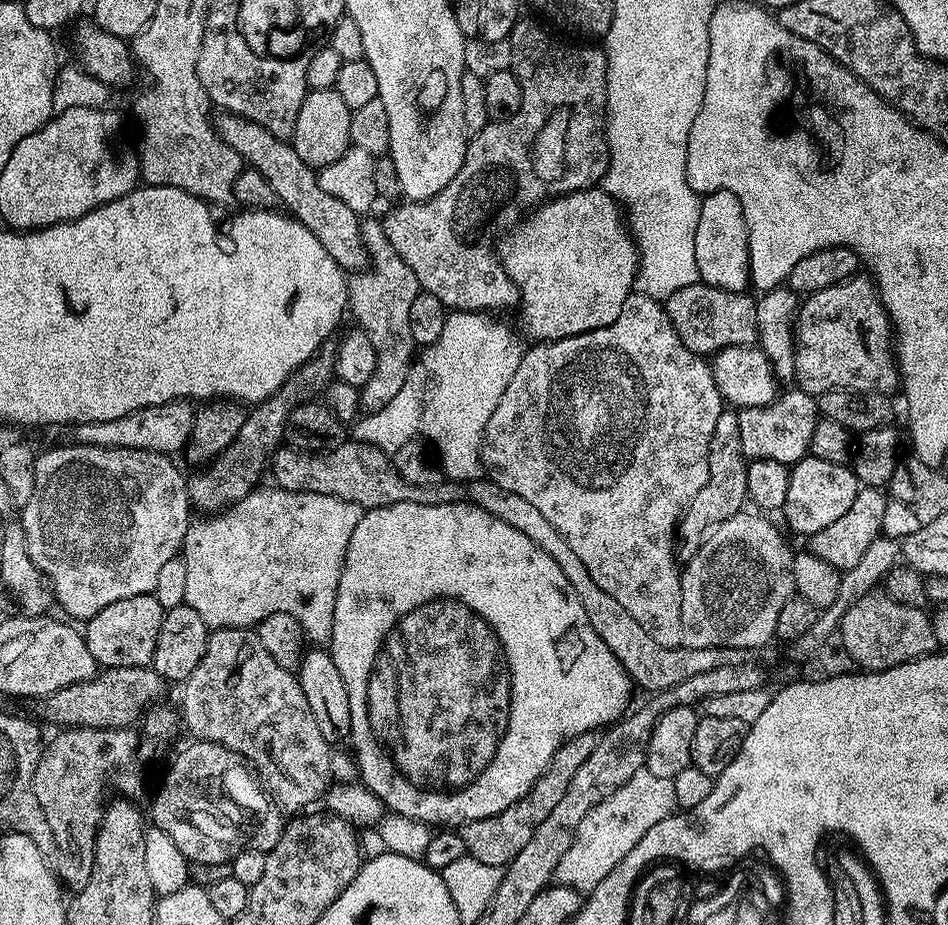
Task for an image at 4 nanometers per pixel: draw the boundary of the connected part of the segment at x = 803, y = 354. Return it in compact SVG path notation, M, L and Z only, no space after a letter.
M857 274L826 290L807 293L794 316L794 335L795 383L802 391L809 392L812 396L819 398L823 392L835 388L850 388L853 392L892 394L895 388L897 391L901 387L900 369L896 367L894 333L871 275Z

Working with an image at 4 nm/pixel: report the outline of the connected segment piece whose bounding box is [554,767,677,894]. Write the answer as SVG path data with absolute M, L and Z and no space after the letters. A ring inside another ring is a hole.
M646 767L638 769L625 784L595 804L582 822L578 822L570 848L562 854L562 862L558 862L556 867L555 883L581 894L593 892L598 882L602 882L602 878L606 878L606 874L610 874L610 870L614 870L614 866L618 866L618 862L622 862L622 858L642 842L642 834L646 834L650 826L658 826L662 818L676 811L672 781L650 774Z

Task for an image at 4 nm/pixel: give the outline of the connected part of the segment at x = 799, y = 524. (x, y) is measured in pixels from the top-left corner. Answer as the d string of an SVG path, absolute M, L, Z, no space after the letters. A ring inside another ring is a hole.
M807 455L790 468L790 486L786 489L786 502L782 509L782 517L788 523L789 533L797 532L801 538L818 534L826 526L831 526L842 514L854 506L854 498L862 485L856 473L848 464L822 462L822 458Z

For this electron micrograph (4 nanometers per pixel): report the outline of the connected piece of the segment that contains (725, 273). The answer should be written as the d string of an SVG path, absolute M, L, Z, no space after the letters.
M730 190L707 193L701 199L698 214L698 230L694 234L694 262L698 262L698 274L703 283L727 292L743 292L750 284L750 254L748 253L748 231L742 206Z

